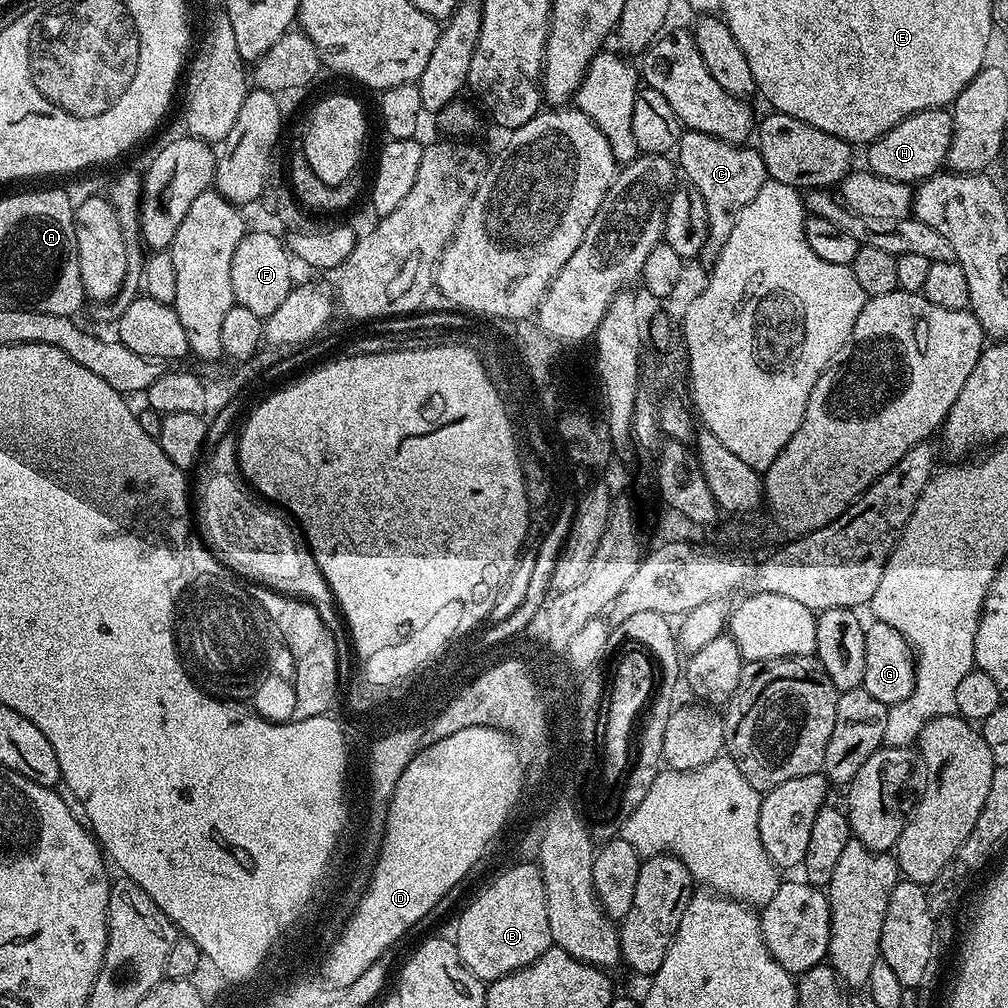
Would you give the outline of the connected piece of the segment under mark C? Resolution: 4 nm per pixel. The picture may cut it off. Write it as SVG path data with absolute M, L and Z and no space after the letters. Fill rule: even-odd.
M691 130L681 133L679 144L674 149L674 160L683 179L685 176L687 183L702 194L702 202L706 202L708 237L702 256L708 262L715 261L722 246L726 246L726 238L730 238L730 230L734 230L738 214L742 214L747 204L754 202L758 190L762 190L769 179L766 166L755 147L731 144L710 134Z

